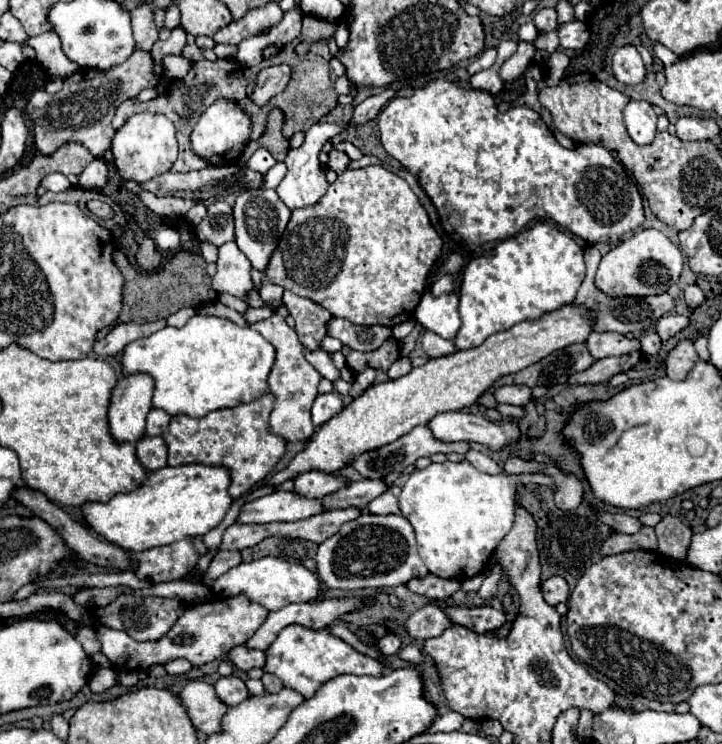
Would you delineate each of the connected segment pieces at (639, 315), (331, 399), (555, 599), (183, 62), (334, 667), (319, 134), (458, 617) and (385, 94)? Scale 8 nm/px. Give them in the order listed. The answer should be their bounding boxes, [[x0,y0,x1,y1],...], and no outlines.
[[573,245,673,333],[311,391,343,428],[541,577,569,605],[163,57,193,79],[263,625,383,699],[277,123,343,211],[443,605,513,633],[349,89,395,125]]

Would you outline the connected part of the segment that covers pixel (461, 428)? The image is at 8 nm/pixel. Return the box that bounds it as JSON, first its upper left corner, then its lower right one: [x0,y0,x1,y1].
[429,413,521,451]

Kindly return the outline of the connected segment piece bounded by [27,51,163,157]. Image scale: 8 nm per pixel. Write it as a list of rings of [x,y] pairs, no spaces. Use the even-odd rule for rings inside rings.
[[[135,51],[127,61],[105,73],[99,69],[81,69],[71,77],[65,77],[63,89],[55,95],[41,89],[35,91],[27,103],[27,115],[35,127],[35,145],[39,153],[51,155],[67,141],[79,141],[93,157],[101,157],[115,135],[111,127],[115,109],[123,101],[135,99],[143,89],[155,87],[161,75],[163,67],[153,63],[147,51]]]

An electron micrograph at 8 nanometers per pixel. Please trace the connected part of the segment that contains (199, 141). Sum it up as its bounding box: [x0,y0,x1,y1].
[191,99,251,165]

